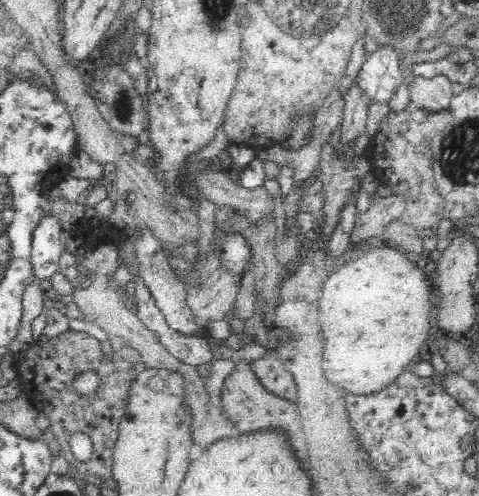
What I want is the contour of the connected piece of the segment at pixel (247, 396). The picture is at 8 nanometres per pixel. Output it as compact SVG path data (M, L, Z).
M250 335L247 342L243 344L239 351L229 348L229 346L210 343L211 351L214 358L232 358L237 361L235 370L226 377L221 395L218 398L222 401L222 408L226 411L229 421L234 425L236 432L249 433L249 430L259 430L259 428L271 428L271 426L281 426L283 422L283 414L285 412L293 412L293 402L287 402L287 399L279 397L276 394L270 393L259 383L259 377L255 375L249 360L252 358L261 358L267 355L270 351L261 348L254 340L254 336Z

